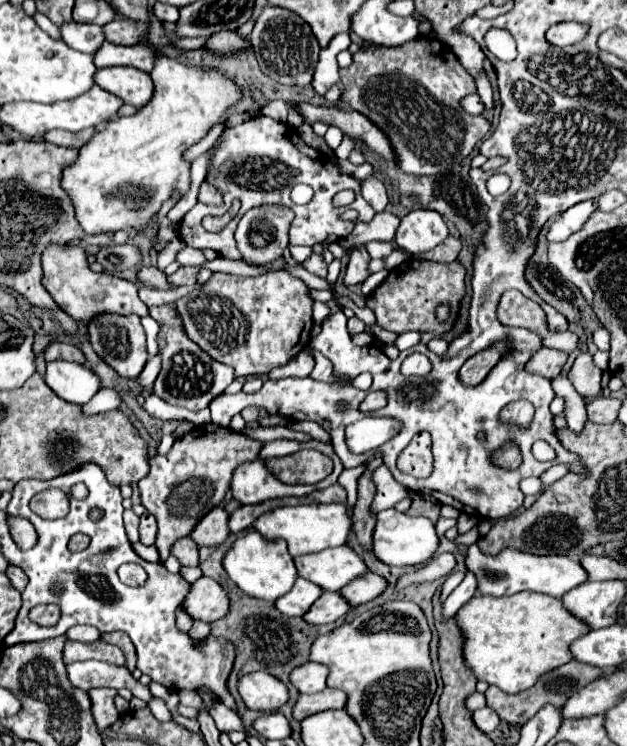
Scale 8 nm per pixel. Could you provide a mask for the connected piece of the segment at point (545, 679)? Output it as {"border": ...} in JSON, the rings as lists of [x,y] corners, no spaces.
{"border":[[[570,660],[568,664],[560,666],[558,670],[550,670],[542,678],[538,678],[538,682],[530,690],[524,690],[524,692],[518,692],[518,694],[506,694],[500,688],[490,686],[486,690],[486,704],[500,716],[502,722],[506,722],[510,726],[524,726],[544,704],[562,706],[570,698],[570,692],[576,694],[578,690],[582,690],[586,684],[590,684],[592,680],[596,680],[600,676],[602,676],[600,668],[594,668],[594,666]]]}

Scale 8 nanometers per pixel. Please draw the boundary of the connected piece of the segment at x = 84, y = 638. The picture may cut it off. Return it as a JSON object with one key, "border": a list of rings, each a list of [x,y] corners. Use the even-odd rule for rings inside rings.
{"border":[[[76,625],[66,632],[68,639],[83,643],[91,643],[101,639],[100,632],[89,625]]]}

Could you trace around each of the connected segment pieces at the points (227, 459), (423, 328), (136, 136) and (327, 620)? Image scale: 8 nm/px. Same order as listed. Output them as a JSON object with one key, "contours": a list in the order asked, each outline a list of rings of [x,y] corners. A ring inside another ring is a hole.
{"contours":[[[[206,424],[176,438],[168,454],[156,454],[150,460],[150,474],[138,486],[142,506],[158,520],[156,548],[160,552],[160,562],[166,562],[170,546],[178,538],[188,536],[196,522],[224,500],[234,468],[242,462],[258,460],[262,446],[262,442],[246,434],[218,424]]],[[[406,260],[402,266],[396,266],[390,270],[388,278],[366,298],[366,306],[376,314],[376,322],[388,330],[388,332],[430,332],[430,334],[446,334],[452,330],[458,312],[460,312],[460,302],[466,294],[464,286],[466,278],[466,268],[454,260],[454,262],[432,262],[432,260]],[[440,302],[448,302],[452,306],[452,316],[448,324],[438,324],[434,316],[434,308]]],[[[162,54],[154,62],[150,78],[154,82],[150,102],[136,114],[110,120],[96,130],[90,142],[80,148],[76,162],[62,172],[60,186],[74,202],[76,220],[86,234],[144,226],[176,188],[186,194],[190,166],[182,160],[182,152],[206,136],[224,110],[240,100],[240,90],[216,70],[184,66]],[[130,186],[136,190],[136,198],[128,198]]],[[[324,592],[324,594],[310,606],[310,610],[308,610],[302,618],[306,618],[306,622],[316,624],[316,626],[318,626],[318,624],[332,624],[332,622],[336,622],[340,616],[344,616],[348,610],[350,610],[348,602],[346,602],[338,592],[334,592],[334,594]]]]}

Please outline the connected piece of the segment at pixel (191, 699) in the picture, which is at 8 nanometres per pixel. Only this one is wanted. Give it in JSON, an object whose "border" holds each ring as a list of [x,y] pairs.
{"border":[[[180,690],[178,696],[180,696],[180,704],[196,708],[198,711],[202,709],[203,700],[198,696],[196,690],[194,692],[192,690]]]}

